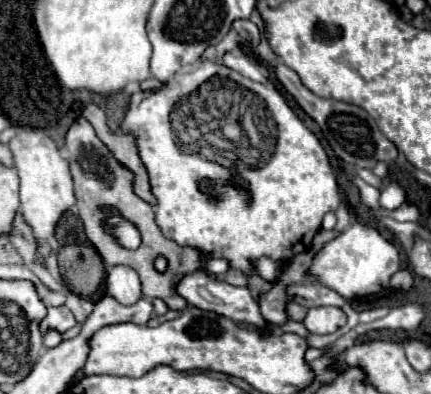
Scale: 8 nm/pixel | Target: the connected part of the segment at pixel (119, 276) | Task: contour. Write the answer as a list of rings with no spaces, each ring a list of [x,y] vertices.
[[[109,267],[107,269],[106,294],[117,299],[121,305],[133,305],[141,299],[139,275],[131,267]]]

